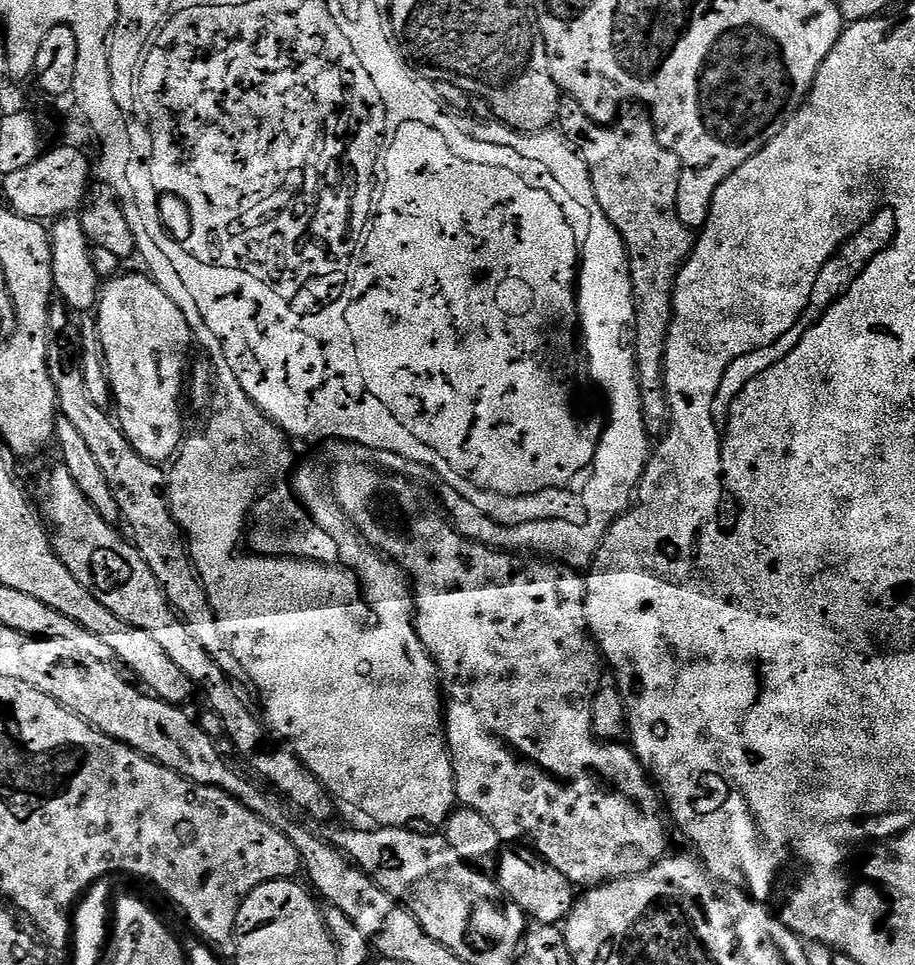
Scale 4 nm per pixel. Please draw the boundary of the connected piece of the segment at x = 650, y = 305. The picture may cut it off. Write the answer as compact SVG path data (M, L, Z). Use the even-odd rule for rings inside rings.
M571 98L561 99L558 128L565 132L573 148L579 151L592 176L592 189L597 202L602 206L606 218L616 227L616 233L624 240L630 262L632 289L636 295L636 323L634 325L634 347L638 361L638 376L645 385L661 379L665 341L668 327L672 324L672 295L676 292L676 279L684 269L684 263L692 255L694 247L693 229L687 228L678 218L680 202L680 159L666 146L662 146L656 126L647 111L625 111L611 126L596 124Z

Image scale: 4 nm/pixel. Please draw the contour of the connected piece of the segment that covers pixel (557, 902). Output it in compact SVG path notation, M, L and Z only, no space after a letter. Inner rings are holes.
M531 850L501 851L498 857L499 864L498 883L500 891L524 911L525 917L531 918L537 924L559 925L567 920L574 903L574 895L572 896L574 886L565 876L558 874L558 870L554 870L554 866L541 860Z

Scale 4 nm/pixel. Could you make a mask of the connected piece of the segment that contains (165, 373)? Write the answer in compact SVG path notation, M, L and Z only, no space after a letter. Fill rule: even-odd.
M119 274L101 287L94 319L102 338L115 419L142 458L167 465L180 451L186 436L180 417L180 395L186 392L188 351L194 348L186 314L151 275Z

